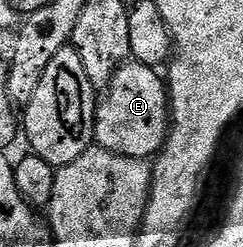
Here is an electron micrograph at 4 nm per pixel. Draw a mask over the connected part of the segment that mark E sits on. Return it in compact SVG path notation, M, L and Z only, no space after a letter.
M126 61L115 72L109 81L107 89L100 95L97 104L97 119L93 121L93 137L96 145L103 147L107 152L115 152L119 156L128 158L152 159L161 153L165 147L171 129L169 116L169 88L164 77L161 78L152 66L144 66L142 62Z

